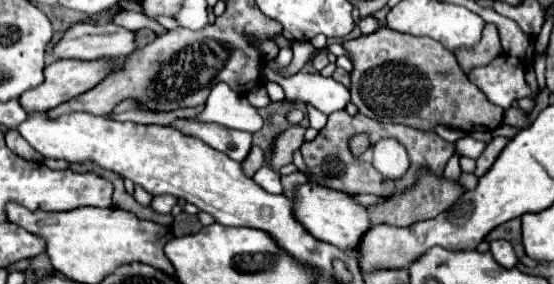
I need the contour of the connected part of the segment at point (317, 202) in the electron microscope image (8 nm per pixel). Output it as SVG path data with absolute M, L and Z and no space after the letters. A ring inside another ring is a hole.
M305 184L295 190L295 218L313 234L317 240L329 242L339 250L353 254L359 248L363 234L371 228L371 220L367 214L367 206L357 204L351 194L337 192L331 188L321 188L315 184Z

